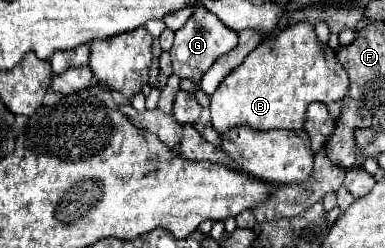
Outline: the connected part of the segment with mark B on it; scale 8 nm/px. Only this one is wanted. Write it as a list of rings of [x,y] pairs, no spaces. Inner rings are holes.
[[[299,22],[295,26],[285,28],[273,38],[263,40],[251,54],[243,60],[241,66],[237,66],[227,78],[219,84],[219,88],[211,96],[211,126],[225,134],[239,126],[249,126],[253,130],[303,130],[307,106],[311,102],[335,102],[343,100],[349,94],[349,76],[345,66],[337,60],[337,54],[323,46],[313,30],[313,24]]]

